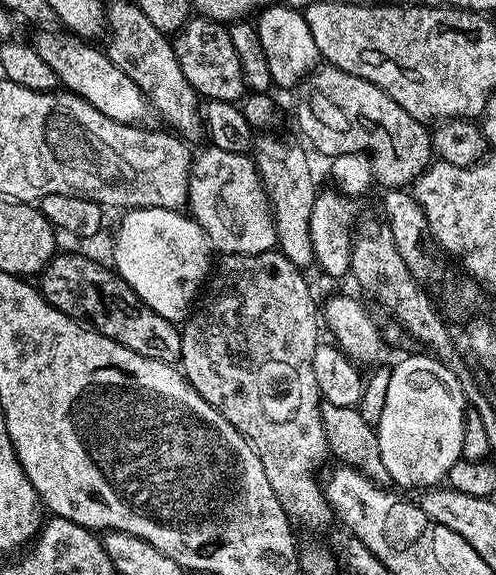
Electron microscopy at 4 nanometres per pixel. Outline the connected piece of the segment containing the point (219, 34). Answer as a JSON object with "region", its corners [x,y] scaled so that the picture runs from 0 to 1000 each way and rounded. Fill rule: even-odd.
{"region":[[[387,30],[385,37],[351,61],[349,78],[357,111],[365,111],[365,125],[373,125],[373,139],[393,155],[395,165],[429,177],[480,179],[494,163],[494,144],[486,125],[486,104],[478,104],[478,90],[470,85],[466,54],[448,38],[431,38],[427,31]]]}

